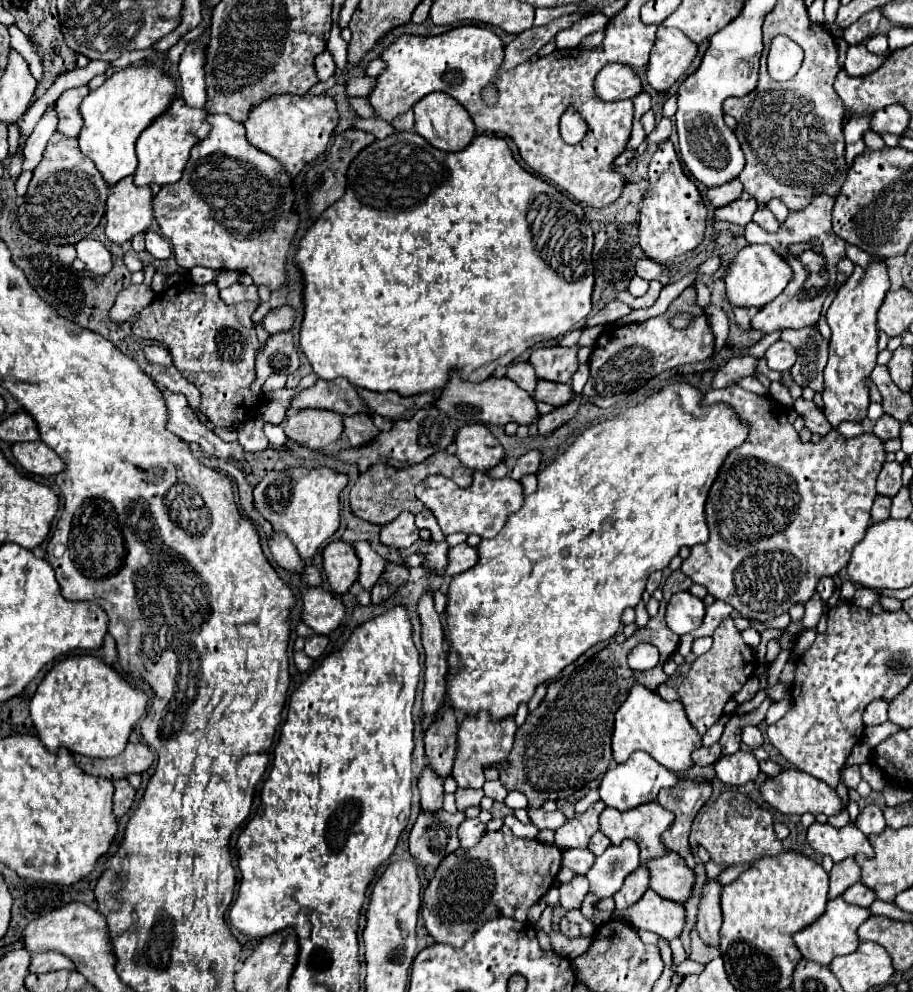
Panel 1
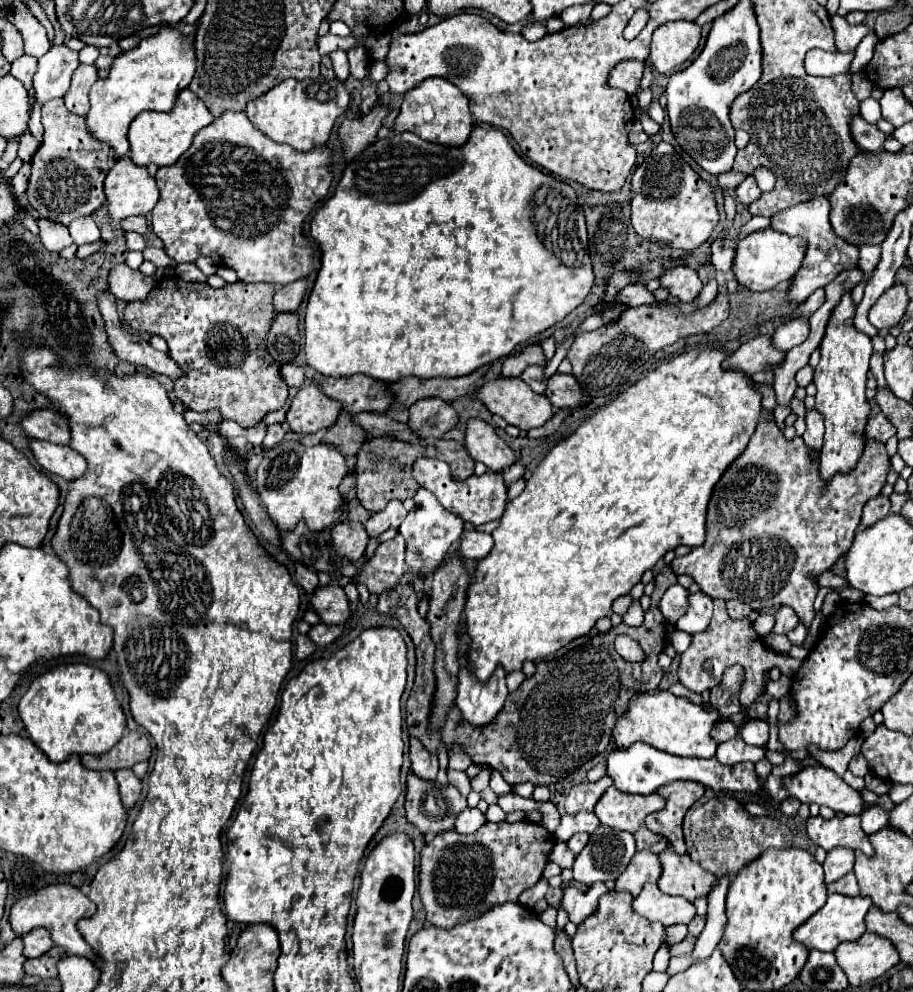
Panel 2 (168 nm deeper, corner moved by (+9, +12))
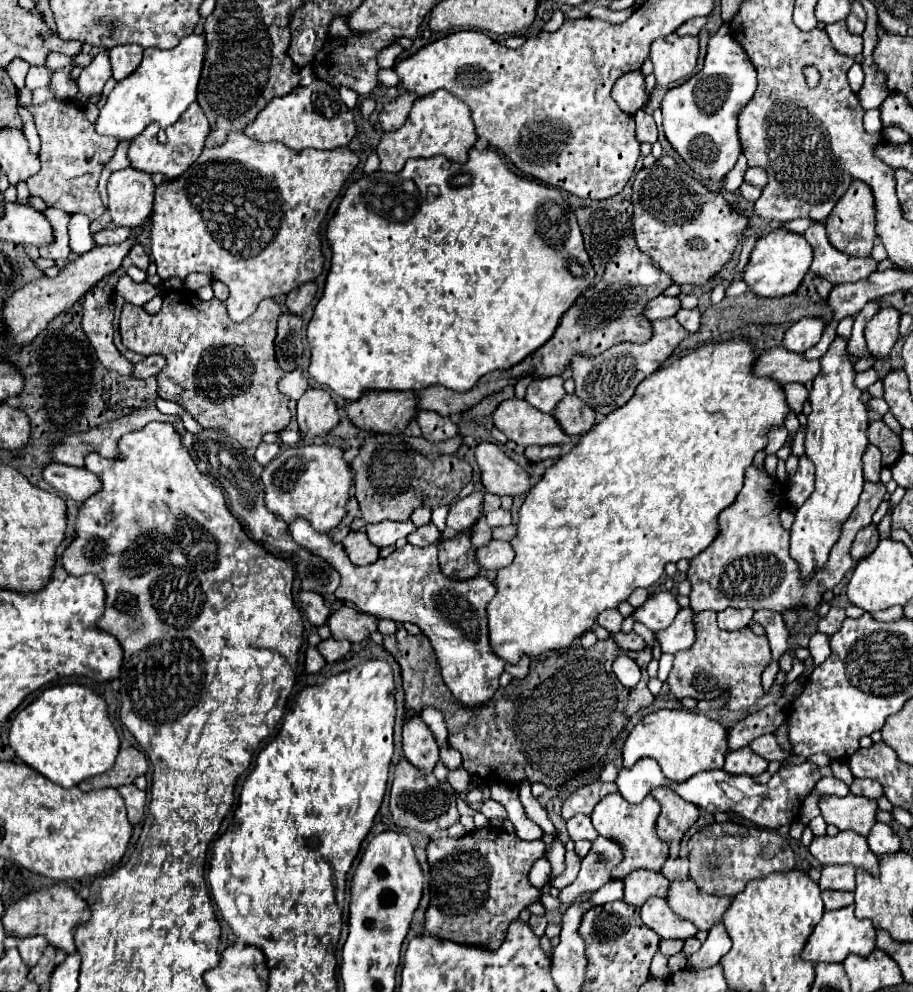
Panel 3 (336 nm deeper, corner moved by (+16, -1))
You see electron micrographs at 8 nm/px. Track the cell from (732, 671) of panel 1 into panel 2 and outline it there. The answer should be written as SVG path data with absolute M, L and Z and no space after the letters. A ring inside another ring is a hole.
M713 599L713 605L715 605L715 611L713 611L713 619L711 619L709 627L703 633L697 633L691 639L689 649L681 655L681 663L679 663L677 675L679 675L679 681L687 689L691 689L695 693L703 693L705 689L713 689L715 685L719 685L723 671L729 665L739 663L747 671L747 691L741 691L739 699L741 699L741 705L743 707L749 707L763 693L763 679L765 679L765 675L773 667L779 667L781 665L781 673L787 675L787 677L791 677L791 675L795 675L799 671L799 667L803 665L803 661L791 657L789 653L775 653L775 651L763 647L763 641L755 633L753 623L749 619L733 621L727 615L725 601L723 599Z

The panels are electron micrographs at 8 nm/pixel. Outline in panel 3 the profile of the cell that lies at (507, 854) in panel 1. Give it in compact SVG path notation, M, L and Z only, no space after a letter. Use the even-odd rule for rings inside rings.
M480 828L464 838L436 838L426 848L430 866L430 904L424 930L430 936L460 944L480 944L496 950L508 924L520 910L538 902L540 892L528 882L532 864L542 858L542 840L520 840L504 828Z

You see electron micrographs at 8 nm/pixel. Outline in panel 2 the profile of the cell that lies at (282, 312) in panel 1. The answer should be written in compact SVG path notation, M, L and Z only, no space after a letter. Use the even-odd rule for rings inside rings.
M307 279L293 281L275 293L275 309L295 313L307 293Z

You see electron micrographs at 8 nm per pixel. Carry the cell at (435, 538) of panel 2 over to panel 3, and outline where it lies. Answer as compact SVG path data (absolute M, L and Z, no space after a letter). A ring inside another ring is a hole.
M428 522L424 526L420 526L416 532L412 532L408 536L408 542L412 546L418 546L418 548L426 548L426 546L432 546L434 542L442 540L442 532L436 528L434 522Z

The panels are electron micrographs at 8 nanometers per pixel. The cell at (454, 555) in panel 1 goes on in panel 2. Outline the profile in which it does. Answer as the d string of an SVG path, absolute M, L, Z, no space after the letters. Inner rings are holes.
M463 531L463 537L457 549L465 559L483 559L493 549L493 537L491 533Z

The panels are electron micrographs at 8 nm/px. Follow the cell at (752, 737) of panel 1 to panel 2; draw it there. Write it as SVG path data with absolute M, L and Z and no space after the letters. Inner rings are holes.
M749 721L741 729L741 739L749 745L765 745L769 739L769 725L765 721Z

